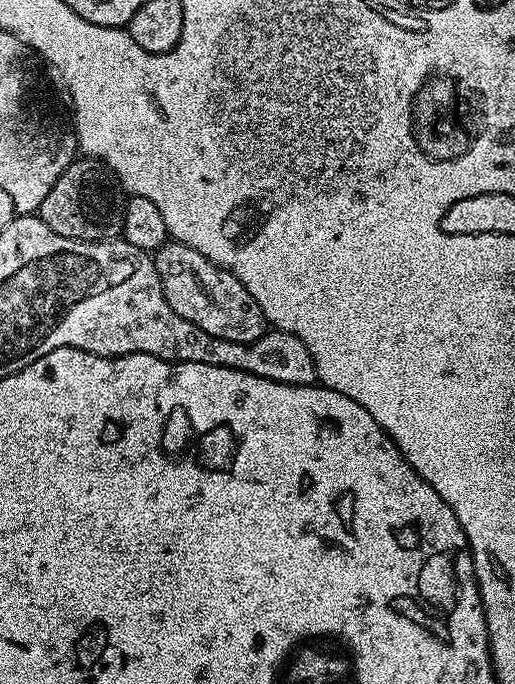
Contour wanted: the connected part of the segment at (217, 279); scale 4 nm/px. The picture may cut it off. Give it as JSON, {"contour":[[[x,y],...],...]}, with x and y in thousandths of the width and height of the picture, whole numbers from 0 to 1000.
{"contour":[[[336,349],[299,370],[299,379],[322,442],[330,442],[330,453],[346,465],[361,465],[384,482],[400,482],[416,494],[439,494],[439,500],[483,503],[513,491],[522,471],[509,459],[509,447],[493,442],[485,424],[462,412],[452,398],[441,398],[408,383],[408,377],[384,371],[384,365],[369,365],[369,360]]]}

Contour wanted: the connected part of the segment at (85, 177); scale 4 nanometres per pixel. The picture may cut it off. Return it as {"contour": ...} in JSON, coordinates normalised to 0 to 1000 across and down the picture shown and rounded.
{"contour":[[[150,231],[97,272],[97,284],[82,295],[76,319],[120,348],[138,351],[200,351],[241,330],[245,282],[231,263],[204,240],[177,231]]]}

